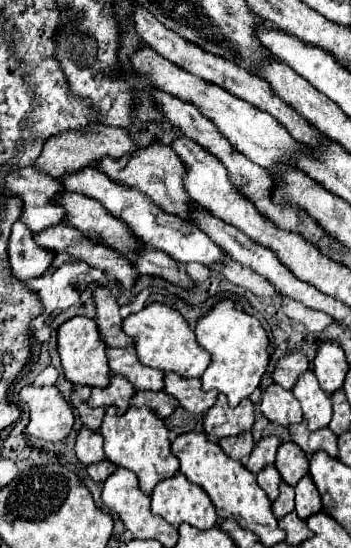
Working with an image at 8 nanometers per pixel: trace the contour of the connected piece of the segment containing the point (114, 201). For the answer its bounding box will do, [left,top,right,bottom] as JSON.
[63,167,227,269]

